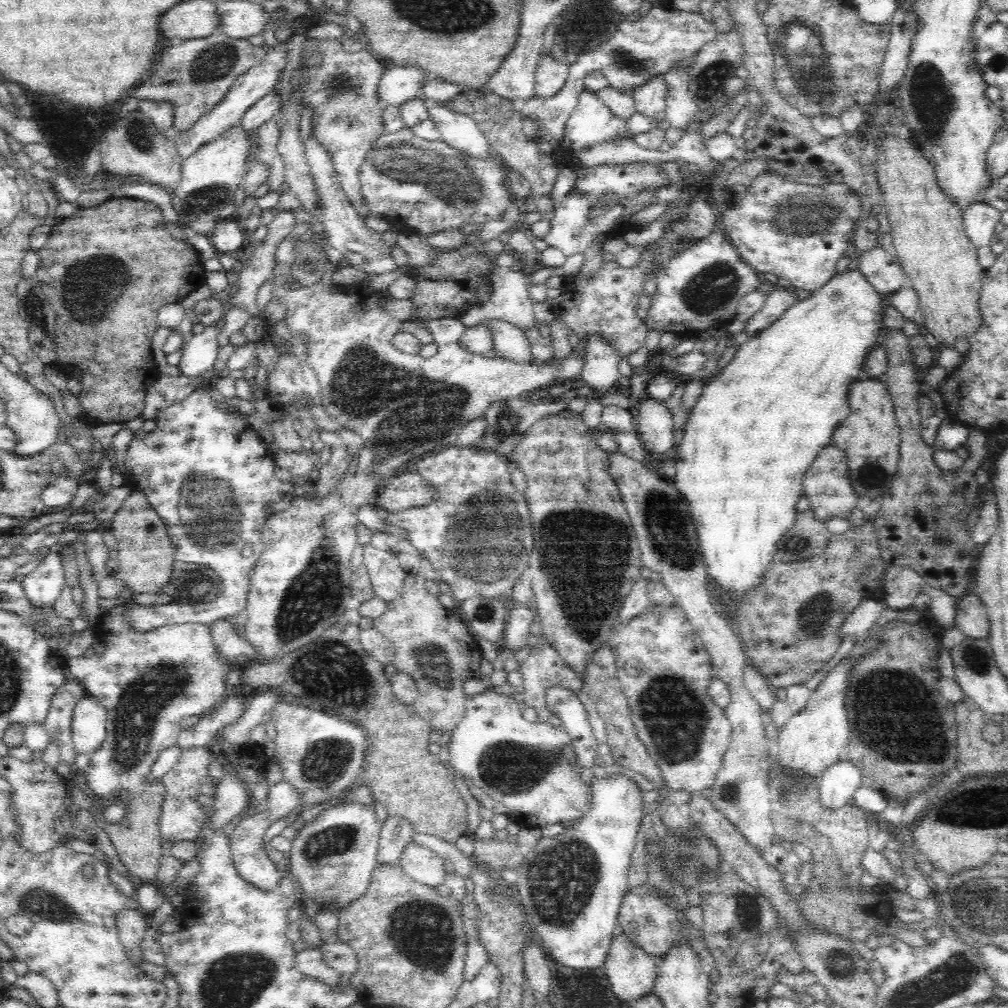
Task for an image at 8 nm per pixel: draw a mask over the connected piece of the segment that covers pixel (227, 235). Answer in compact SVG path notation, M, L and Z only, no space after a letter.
M235 218L219 220L210 236L219 254L239 256L246 246L244 234Z

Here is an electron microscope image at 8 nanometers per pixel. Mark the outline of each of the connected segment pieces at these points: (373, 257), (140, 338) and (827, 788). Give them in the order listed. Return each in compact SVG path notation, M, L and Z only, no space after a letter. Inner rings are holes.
M310 132L304 141L304 148L310 172L316 183L316 194L321 202L319 205L321 212L318 217L325 228L330 246L347 258L350 266L356 267L368 275L378 276L398 268L392 258L392 250L396 247L399 234L392 229L378 234L366 226L341 187L329 150L326 150L323 144L313 137L313 132Z
M111 198L109 201L96 206L96 208L78 209L76 213L68 219L58 220L58 223L52 227L50 237L44 247L39 251L40 263L36 274L36 279L43 287L44 295L49 305L57 314L55 333L56 333L56 357L58 361L53 368L56 371L64 373L79 370L81 375L81 391L77 396L83 410L84 423L90 427L94 424L108 423L126 423L133 418L138 418L144 410L144 400L148 389L154 384L159 373L157 372L153 351L151 350L152 339L156 329L159 327L157 323L157 312L165 304L178 303L183 300L194 290L206 284L206 270L204 269L204 261L200 255L196 253L196 249L186 242L181 242L172 238L167 232L163 224L164 215L156 204L143 202L129 198Z
M843 758L824 770L818 781L820 804L828 810L850 805L855 790L862 785L860 769Z

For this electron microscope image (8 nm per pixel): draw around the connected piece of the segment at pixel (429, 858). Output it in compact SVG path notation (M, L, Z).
M410 841L404 850L403 855L400 857L399 865L413 881L429 887L443 884L444 877L447 875L446 871L444 871L444 861L434 851L422 847L414 843L414 841Z

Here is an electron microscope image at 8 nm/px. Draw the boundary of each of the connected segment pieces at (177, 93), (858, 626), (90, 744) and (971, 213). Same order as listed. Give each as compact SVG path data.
M217 30L204 38L185 40L169 46L156 62L154 72L134 92L140 101L170 101L174 109L172 126L186 132L204 113L215 107L234 84L236 77L260 64L266 47L252 45L247 39L230 38Z
M863 600L841 624L839 634L842 637L848 634L863 635L886 609L888 606L884 600Z
M86 696L73 711L71 740L77 754L90 755L104 743L107 711L100 701Z
M984 201L963 210L965 234L977 249L991 246L996 241L995 228L1001 222L1001 214L1002 212Z

